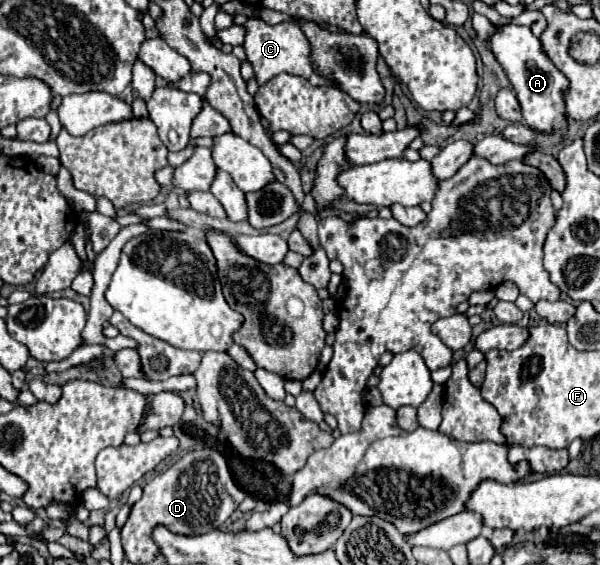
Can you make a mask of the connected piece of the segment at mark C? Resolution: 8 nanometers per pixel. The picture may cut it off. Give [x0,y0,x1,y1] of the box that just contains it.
[244,19,334,85]

